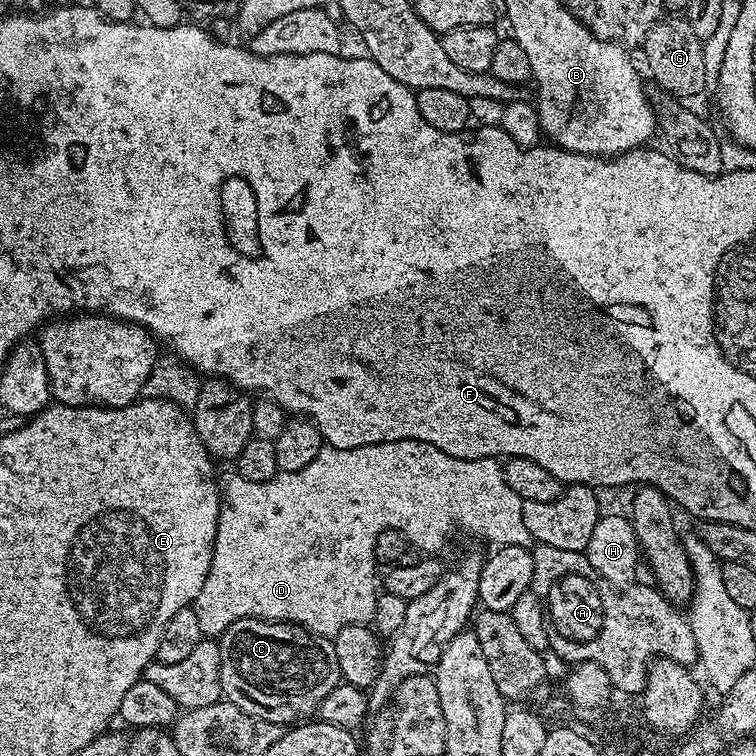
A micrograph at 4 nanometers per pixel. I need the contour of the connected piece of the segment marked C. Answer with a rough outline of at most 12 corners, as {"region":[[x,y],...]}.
{"region":[[255,620],[218,637],[223,699],[271,724],[342,680],[333,641]]}

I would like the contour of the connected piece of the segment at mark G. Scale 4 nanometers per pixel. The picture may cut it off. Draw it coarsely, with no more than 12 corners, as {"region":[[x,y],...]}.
{"region":[[680,14],[642,45],[655,87],[696,96],[710,83],[704,41]]}

